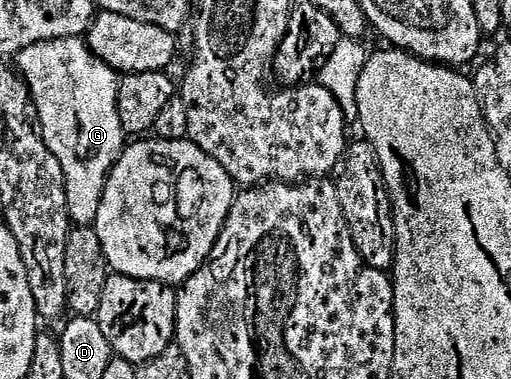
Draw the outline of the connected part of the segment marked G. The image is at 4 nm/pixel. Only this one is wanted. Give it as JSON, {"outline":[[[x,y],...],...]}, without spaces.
{"outline":[[[79,38],[34,44],[21,50],[17,62],[37,106],[45,146],[61,162],[72,225],[94,225],[97,210],[101,210],[107,175],[125,147],[125,133],[117,110],[120,73],[97,58]]]}

